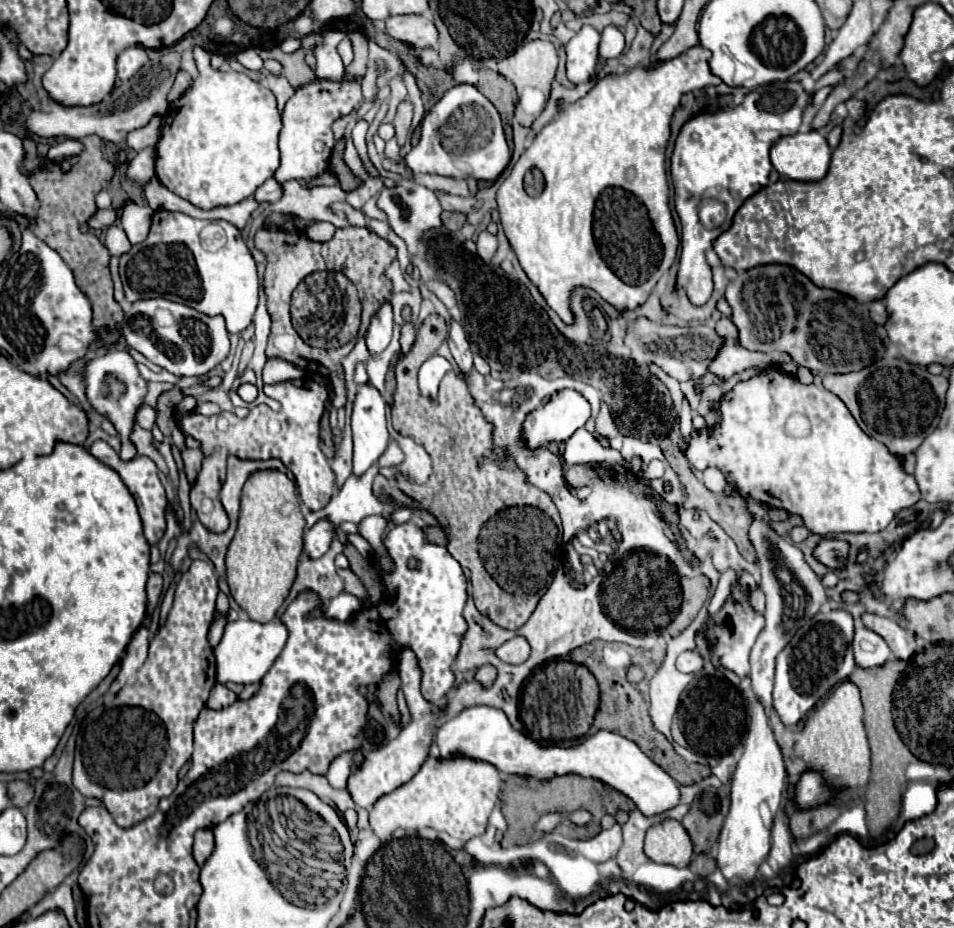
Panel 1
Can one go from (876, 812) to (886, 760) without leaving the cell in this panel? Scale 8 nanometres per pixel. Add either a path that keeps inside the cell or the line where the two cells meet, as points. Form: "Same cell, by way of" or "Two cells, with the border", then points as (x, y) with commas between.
Same cell, by way of (886, 786)

